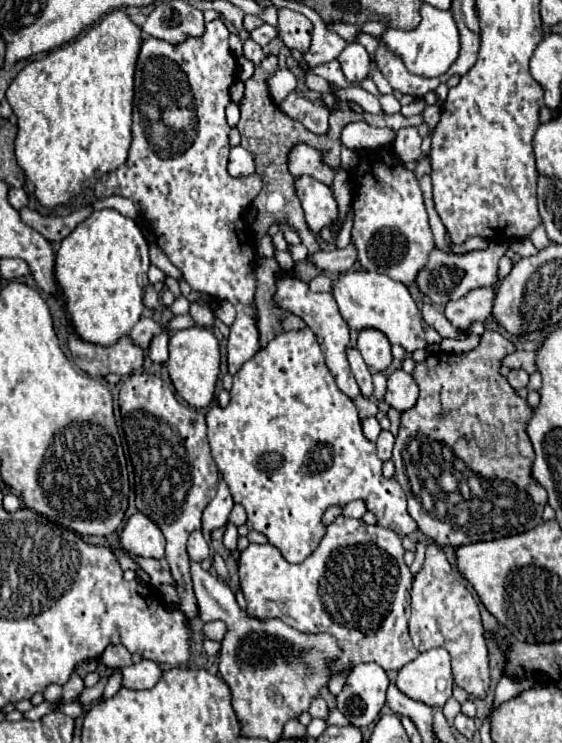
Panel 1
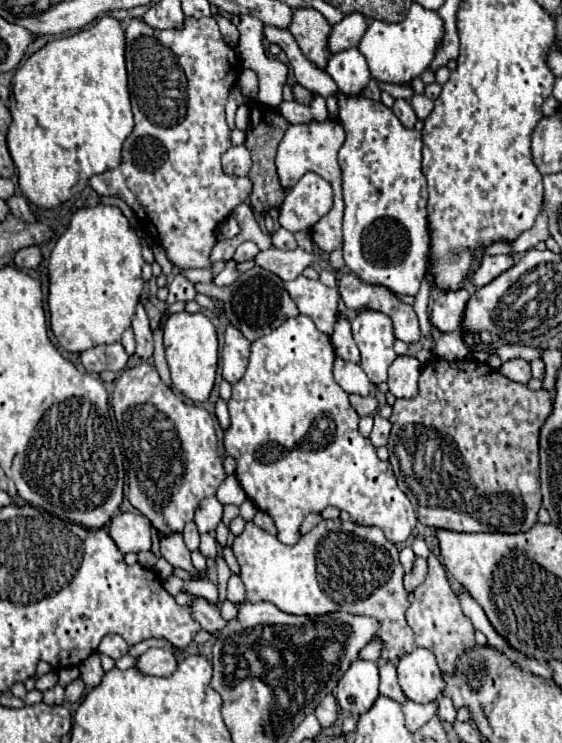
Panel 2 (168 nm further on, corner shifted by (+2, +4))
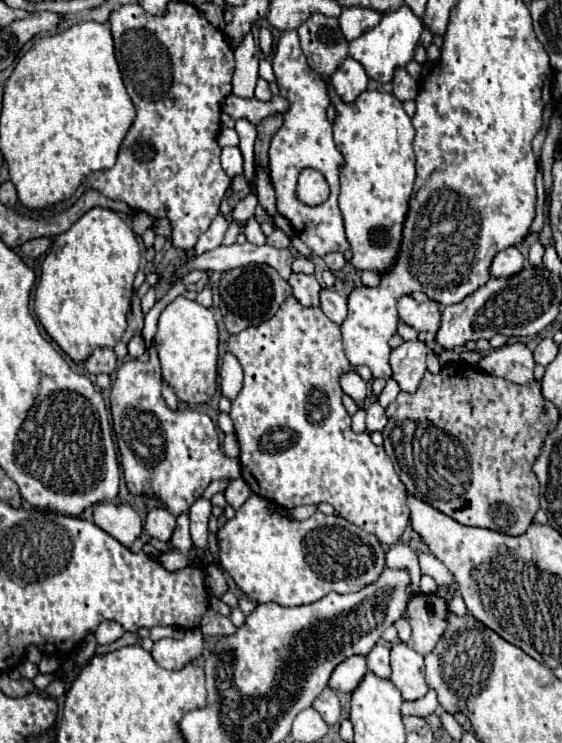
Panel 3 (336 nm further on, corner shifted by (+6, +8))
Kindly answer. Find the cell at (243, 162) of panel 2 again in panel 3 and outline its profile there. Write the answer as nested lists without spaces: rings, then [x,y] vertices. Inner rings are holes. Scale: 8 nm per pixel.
[[[225,147],[221,151],[221,167],[231,179],[243,173],[243,155],[239,147]]]

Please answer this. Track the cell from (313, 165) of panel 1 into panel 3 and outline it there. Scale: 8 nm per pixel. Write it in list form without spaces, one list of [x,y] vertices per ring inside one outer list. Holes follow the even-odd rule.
[[[295,29],[283,31],[277,47],[273,51],[273,73],[275,81],[279,85],[281,95],[289,101],[289,109],[283,113],[283,125],[277,129],[277,133],[271,139],[269,145],[269,175],[271,183],[275,187],[277,195],[277,213],[283,215],[299,239],[311,249],[313,255],[325,257],[327,253],[341,251],[345,255],[345,261],[351,261],[351,247],[345,237],[345,227],[343,227],[343,215],[339,211],[339,169],[343,163],[341,151],[333,143],[333,127],[327,119],[327,107],[331,105],[327,83],[321,75],[317,75],[309,65],[307,59],[301,51],[299,45],[299,35]],[[311,167],[323,173],[331,193],[329,199],[323,205],[309,207],[297,199],[295,187],[297,187],[297,177],[301,169]]]

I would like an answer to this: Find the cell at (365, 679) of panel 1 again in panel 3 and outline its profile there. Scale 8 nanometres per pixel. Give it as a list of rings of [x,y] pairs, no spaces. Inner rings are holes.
[[[361,655],[347,657],[331,673],[329,687],[337,689],[337,691],[343,691],[343,693],[351,693],[357,687],[357,681],[361,681],[361,677],[365,673],[367,673],[367,661],[365,661],[365,657],[361,657]]]

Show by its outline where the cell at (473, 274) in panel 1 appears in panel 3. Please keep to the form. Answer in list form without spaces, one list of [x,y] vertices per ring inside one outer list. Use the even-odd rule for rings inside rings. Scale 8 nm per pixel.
[[[507,247],[491,263],[491,277],[513,277],[525,267],[525,259],[517,247]]]

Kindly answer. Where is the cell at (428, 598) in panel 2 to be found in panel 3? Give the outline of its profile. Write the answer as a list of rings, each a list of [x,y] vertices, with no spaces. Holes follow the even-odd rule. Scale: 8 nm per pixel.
[[[425,593],[411,597],[405,611],[405,619],[413,629],[407,647],[423,655],[431,653],[441,633],[445,631],[445,617],[447,617],[447,603],[441,601],[441,597]]]

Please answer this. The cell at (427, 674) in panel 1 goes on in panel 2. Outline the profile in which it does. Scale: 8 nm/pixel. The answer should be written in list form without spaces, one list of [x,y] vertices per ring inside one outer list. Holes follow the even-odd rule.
[[[413,649],[403,655],[397,665],[397,675],[403,693],[415,703],[431,703],[443,695],[445,681],[429,649]]]

